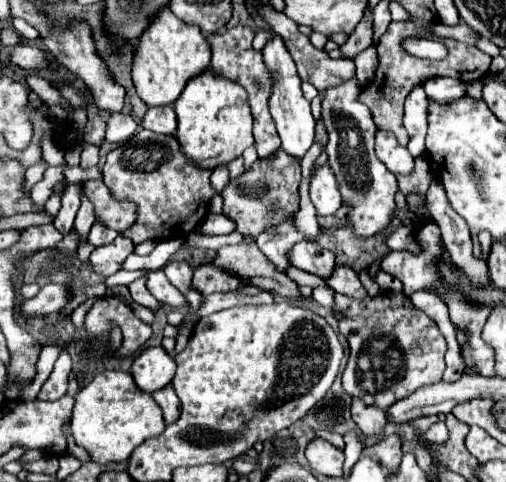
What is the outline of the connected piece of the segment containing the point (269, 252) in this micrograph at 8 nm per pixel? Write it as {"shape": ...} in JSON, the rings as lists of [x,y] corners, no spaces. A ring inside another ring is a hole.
{"shape":[[[290,216],[284,222],[280,222],[278,226],[258,234],[256,242],[258,242],[260,250],[270,258],[270,262],[274,262],[274,266],[280,272],[284,272],[290,266],[286,262],[286,250],[290,250],[290,246],[294,246],[294,242],[304,240],[304,238],[306,238],[304,232],[300,232],[294,226],[294,216]]]}

